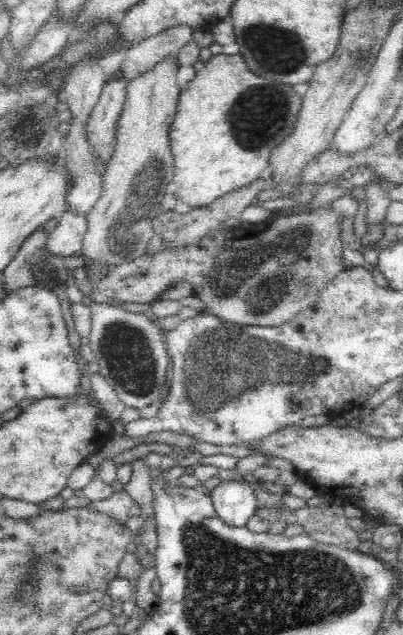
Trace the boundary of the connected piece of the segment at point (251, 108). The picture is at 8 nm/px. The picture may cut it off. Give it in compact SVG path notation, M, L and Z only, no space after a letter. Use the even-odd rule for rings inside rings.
M220 53L209 57L202 70L196 72L193 80L187 83L185 88L180 90L179 100L177 100L177 112L175 112L175 116L173 116L173 122L171 122L171 128L169 128L169 134L167 136L169 137L169 151L171 151L171 155L173 155L171 190L174 192L175 196L187 204L187 206L202 207L211 204L213 200L227 194L227 192L251 185L254 181L257 181L261 172L267 168L267 158L269 158L270 152L285 138L285 136L289 136L289 134L293 132L301 108L301 102L301 95L291 88L291 85L267 80L266 78L253 74L239 53L235 55Z

